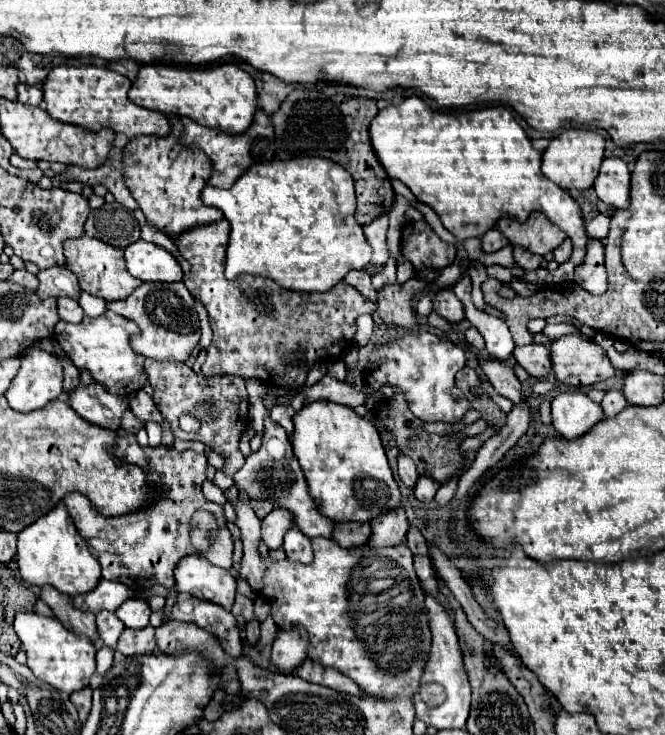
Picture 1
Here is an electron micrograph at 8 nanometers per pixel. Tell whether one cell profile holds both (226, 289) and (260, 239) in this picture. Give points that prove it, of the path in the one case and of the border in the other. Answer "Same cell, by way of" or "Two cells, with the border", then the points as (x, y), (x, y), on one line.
Two cells, with the border (224, 218), (230, 223), (229, 244), (225, 257), (225, 275), (229, 279), (237, 278), (242, 274), (260, 275), (271, 278), (280, 286), (292, 290)

